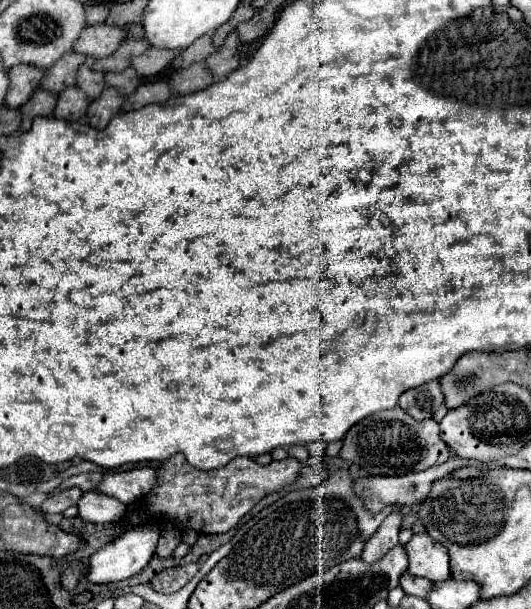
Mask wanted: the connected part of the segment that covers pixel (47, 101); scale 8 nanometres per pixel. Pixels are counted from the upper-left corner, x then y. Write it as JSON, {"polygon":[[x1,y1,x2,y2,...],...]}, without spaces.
{"polygon":[[38,89,38,93,34,93,34,97,22,107,24,121,22,121,20,131,28,131,32,127,34,117,52,115,54,113,54,107,56,107,56,97,58,95,54,95,54,93,48,93,44,89]]}

